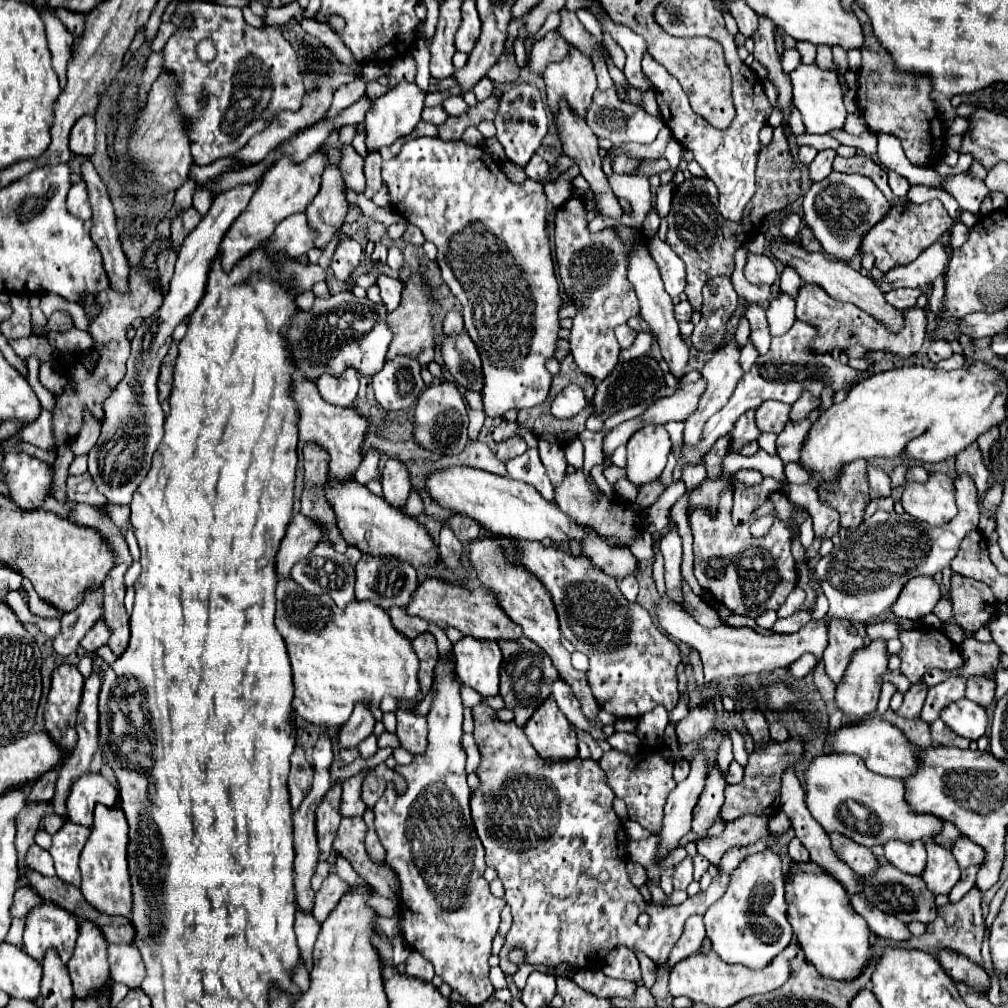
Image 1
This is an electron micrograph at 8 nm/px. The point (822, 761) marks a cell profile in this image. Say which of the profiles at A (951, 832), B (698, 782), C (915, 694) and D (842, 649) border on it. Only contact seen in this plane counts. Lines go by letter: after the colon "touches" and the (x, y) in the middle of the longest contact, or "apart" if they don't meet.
A: touches (939, 831)
B: apart
C: apart
D: apart

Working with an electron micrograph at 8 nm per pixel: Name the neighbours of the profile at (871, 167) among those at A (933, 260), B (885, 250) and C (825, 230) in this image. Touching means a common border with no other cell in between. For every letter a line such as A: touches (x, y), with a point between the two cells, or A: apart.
A: apart
B: touches (899, 205)
C: touches (870, 179)

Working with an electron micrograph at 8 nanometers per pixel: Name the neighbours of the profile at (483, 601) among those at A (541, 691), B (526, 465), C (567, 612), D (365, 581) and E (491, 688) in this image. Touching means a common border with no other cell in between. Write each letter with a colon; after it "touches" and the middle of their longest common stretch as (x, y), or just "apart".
A: touches (511, 639)
B: apart
C: apart
D: touches (411, 595)
E: touches (481, 637)

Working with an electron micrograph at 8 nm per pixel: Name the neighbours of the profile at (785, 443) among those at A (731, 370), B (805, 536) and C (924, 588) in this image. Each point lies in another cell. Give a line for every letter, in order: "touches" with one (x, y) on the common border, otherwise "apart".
A: apart
B: apart
C: apart

